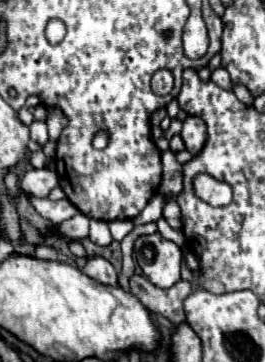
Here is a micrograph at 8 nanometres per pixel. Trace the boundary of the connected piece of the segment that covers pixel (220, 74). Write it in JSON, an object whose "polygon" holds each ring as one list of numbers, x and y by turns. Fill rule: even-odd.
{"polygon":[[217,67,217,69,211,73,211,81,213,81,213,83,217,83,219,87,227,87,227,89,231,89,231,87,233,87,233,83,231,83,231,79,229,79,229,75,227,75,227,69,225,69,225,67]]}

